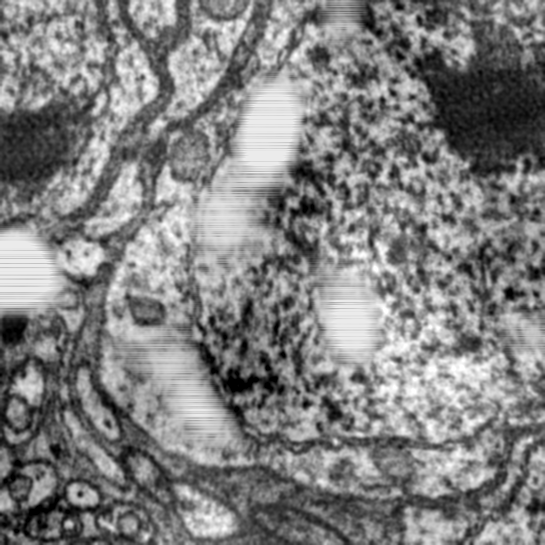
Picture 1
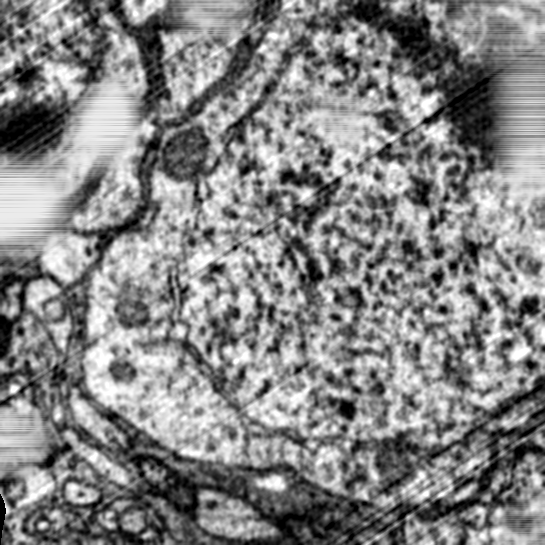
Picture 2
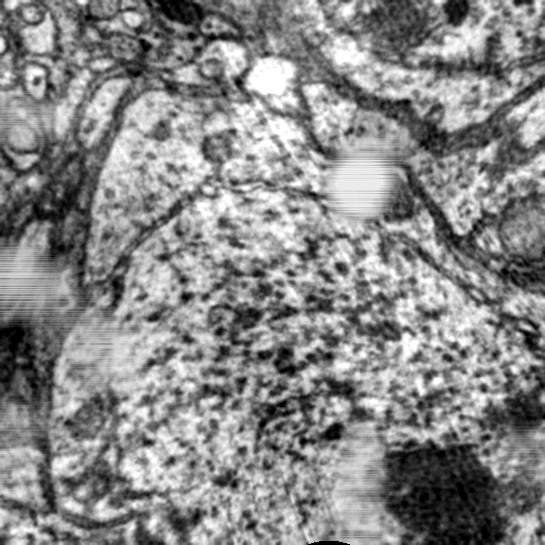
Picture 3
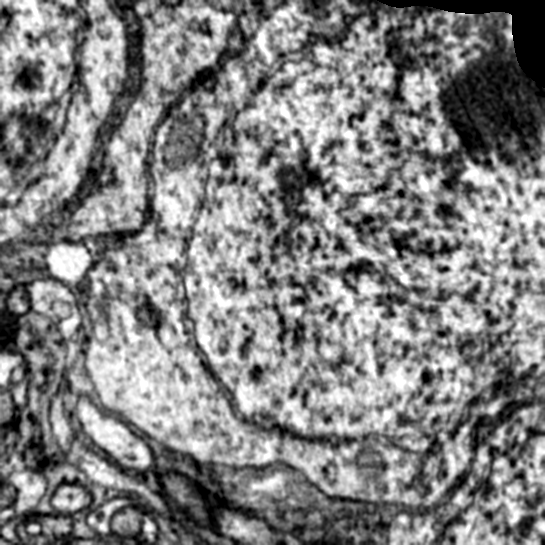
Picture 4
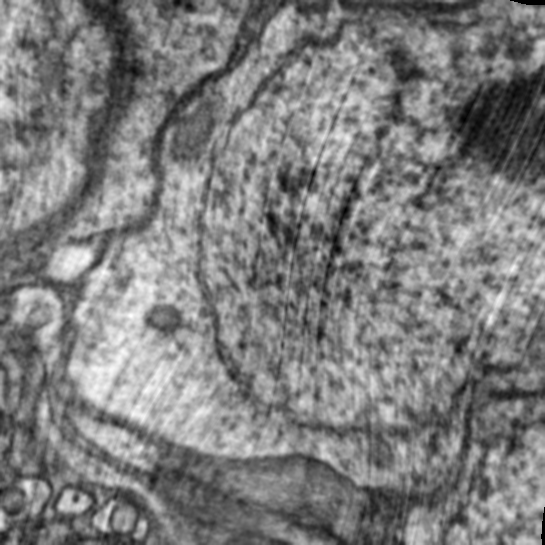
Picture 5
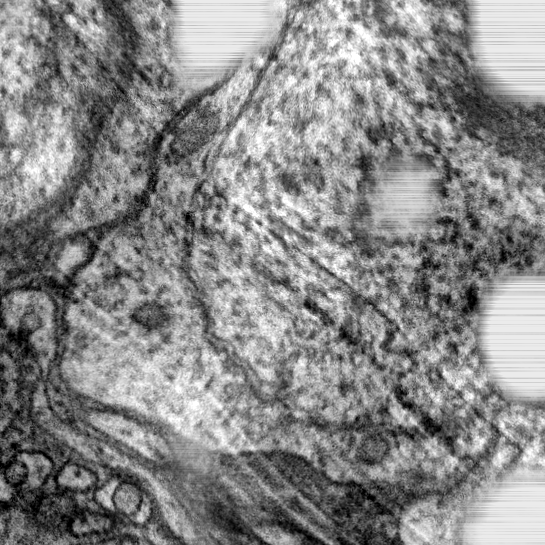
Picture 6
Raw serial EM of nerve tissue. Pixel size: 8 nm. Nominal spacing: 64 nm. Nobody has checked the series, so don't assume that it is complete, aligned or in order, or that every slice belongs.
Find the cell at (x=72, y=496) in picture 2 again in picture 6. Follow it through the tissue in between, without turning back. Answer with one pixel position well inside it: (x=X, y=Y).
(x=73, y=477)

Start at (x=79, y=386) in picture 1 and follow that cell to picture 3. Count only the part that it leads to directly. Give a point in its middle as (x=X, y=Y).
(x=101, y=113)

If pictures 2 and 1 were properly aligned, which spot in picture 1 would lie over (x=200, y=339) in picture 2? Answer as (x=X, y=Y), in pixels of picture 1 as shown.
(x=216, y=343)

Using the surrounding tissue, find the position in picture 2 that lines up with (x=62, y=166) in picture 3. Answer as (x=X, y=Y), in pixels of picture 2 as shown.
(x=160, y=484)

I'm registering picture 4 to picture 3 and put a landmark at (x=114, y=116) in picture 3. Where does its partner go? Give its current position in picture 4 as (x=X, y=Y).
(x=111, y=415)

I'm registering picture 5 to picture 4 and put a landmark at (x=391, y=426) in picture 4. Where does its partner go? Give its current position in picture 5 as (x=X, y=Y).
(x=397, y=419)

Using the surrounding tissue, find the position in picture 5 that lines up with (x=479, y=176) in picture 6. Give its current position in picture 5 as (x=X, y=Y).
(x=458, y=194)

